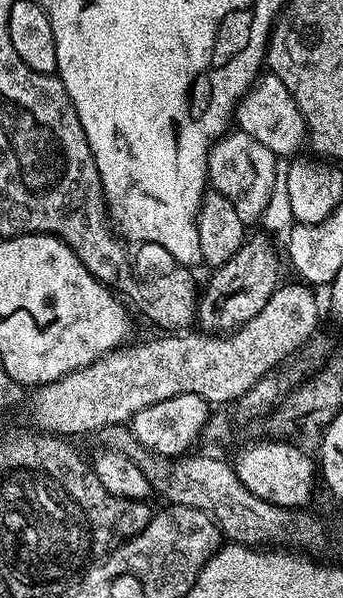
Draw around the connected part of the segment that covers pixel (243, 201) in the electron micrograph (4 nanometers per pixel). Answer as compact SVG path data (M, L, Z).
M238 129L232 130L215 140L207 155L207 178L210 186L217 193L229 197L233 209L237 209L237 217L241 217L244 225L259 223L267 214L267 206L275 188L277 169L276 156L257 137L249 137L249 133Z

